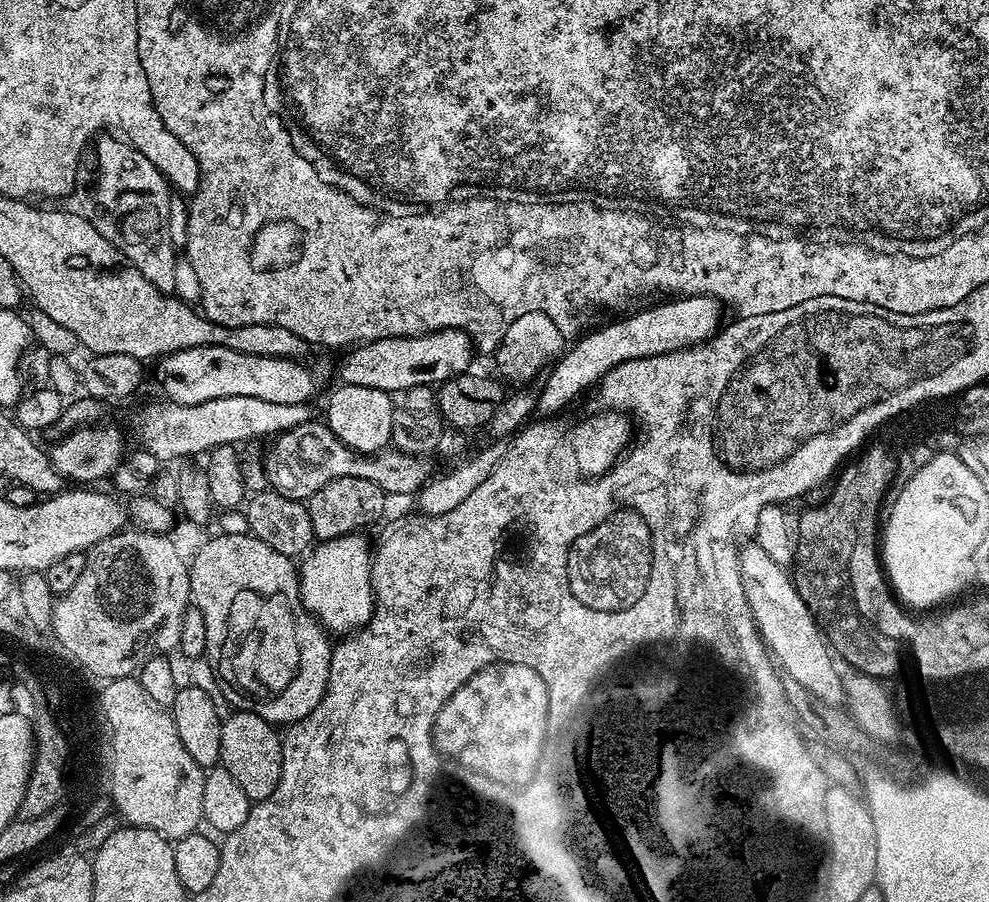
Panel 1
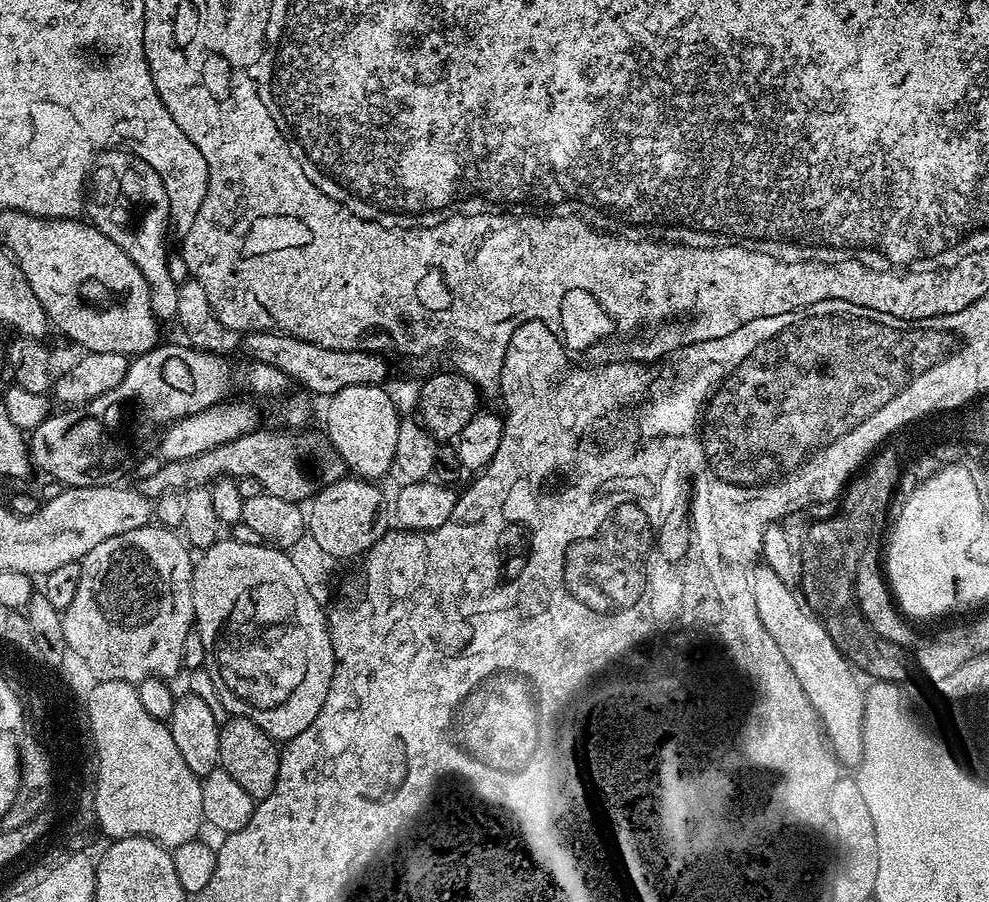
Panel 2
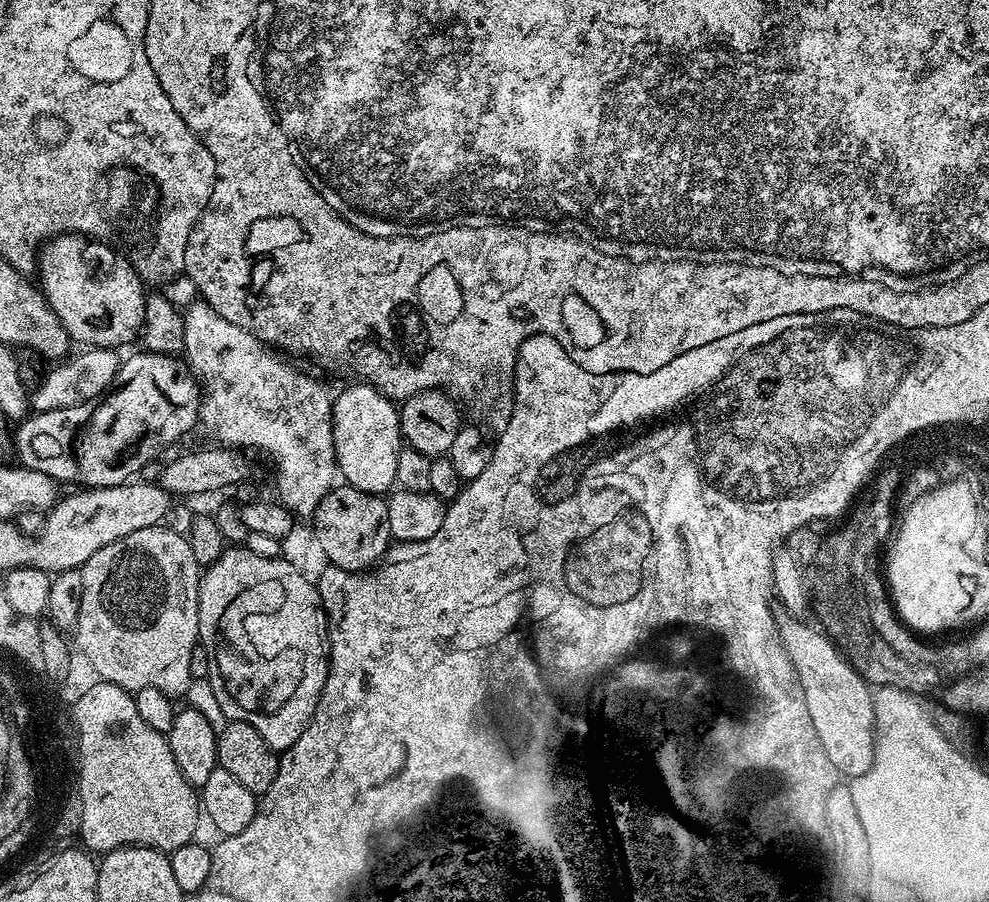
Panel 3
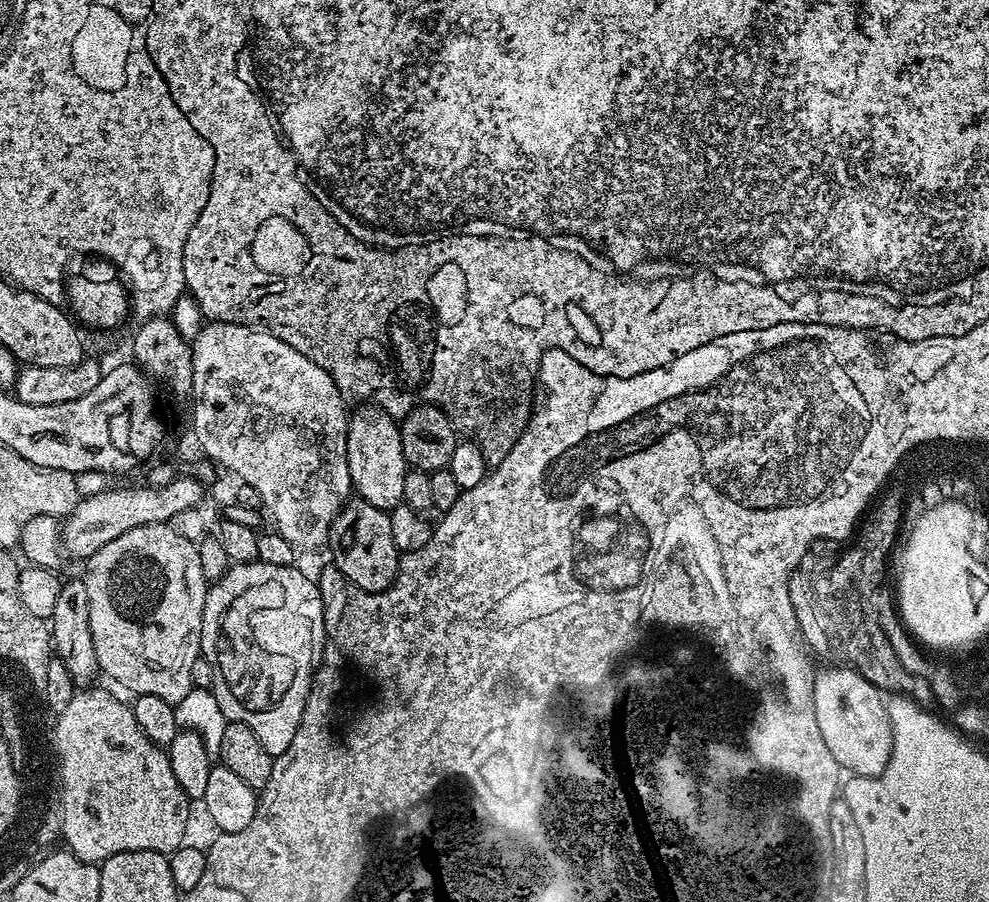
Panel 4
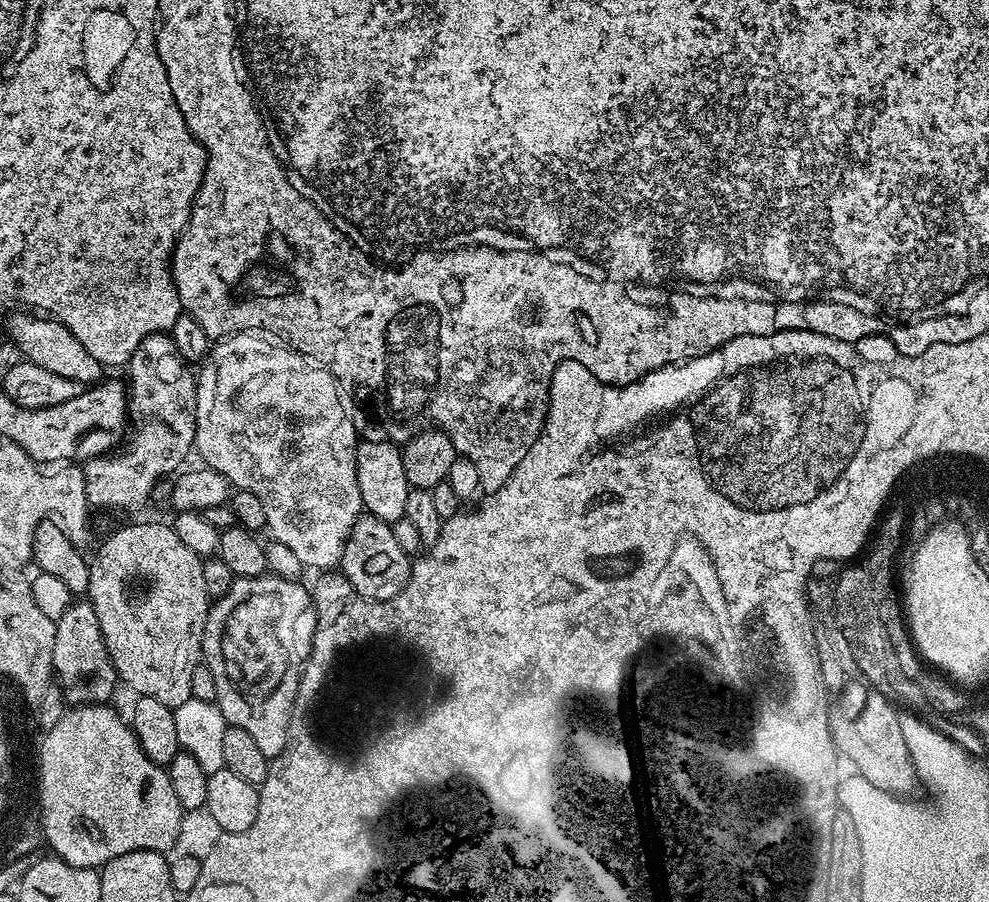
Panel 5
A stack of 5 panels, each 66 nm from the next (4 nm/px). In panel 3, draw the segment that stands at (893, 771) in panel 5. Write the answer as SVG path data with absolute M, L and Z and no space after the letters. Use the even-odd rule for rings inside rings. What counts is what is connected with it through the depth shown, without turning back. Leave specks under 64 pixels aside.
M800 618L787 619L779 621L780 640L798 674L802 694L806 694L806 710L810 710L810 722L814 722L826 758L830 758L841 777L855 778L866 774L874 762L876 749L873 689L819 627L811 628Z

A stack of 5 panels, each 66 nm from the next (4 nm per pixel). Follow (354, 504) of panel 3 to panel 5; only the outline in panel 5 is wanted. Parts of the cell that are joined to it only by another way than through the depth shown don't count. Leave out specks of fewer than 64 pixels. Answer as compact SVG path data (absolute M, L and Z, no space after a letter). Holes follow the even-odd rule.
M362 514L346 538L338 568L359 596L364 596L367 600L389 600L406 586L408 575L412 573L412 560L398 546L391 524Z

